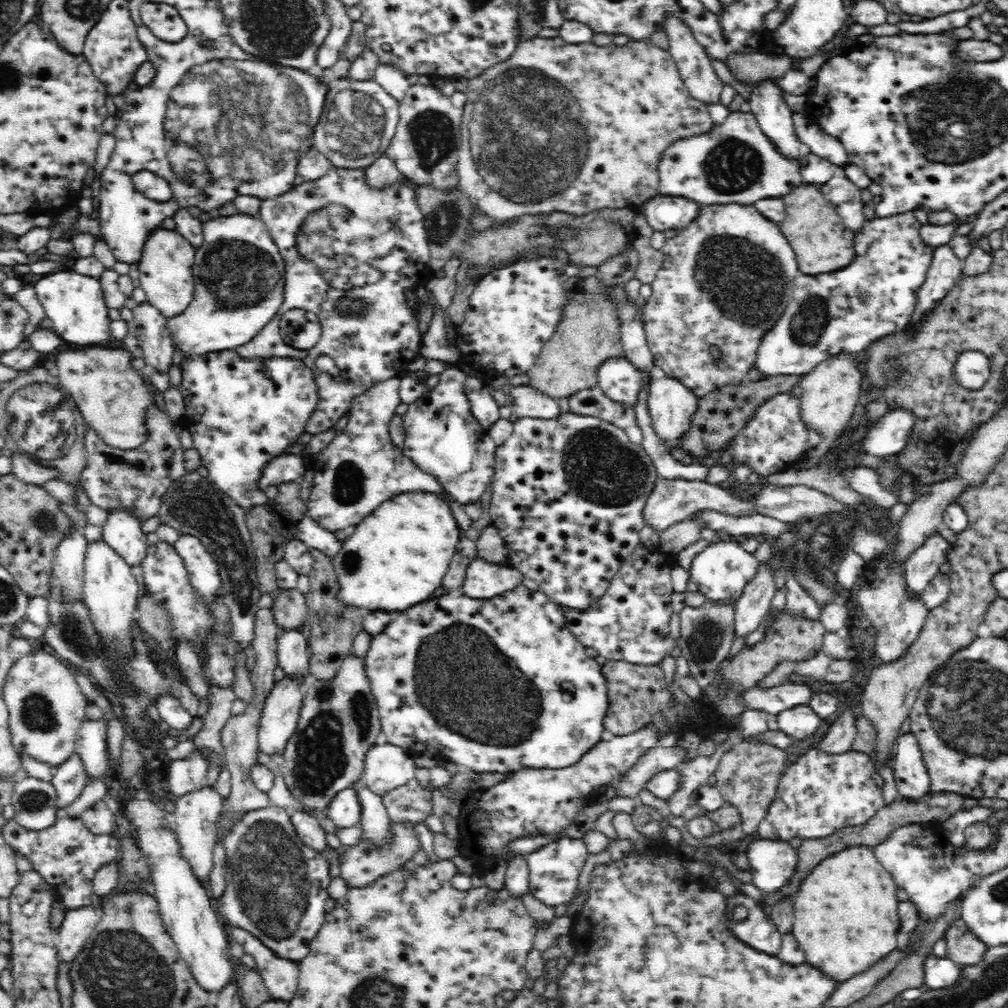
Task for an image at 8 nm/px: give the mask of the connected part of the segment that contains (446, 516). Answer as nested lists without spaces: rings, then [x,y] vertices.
[[[402,493],[383,501],[348,531],[331,563],[338,583],[338,600],[363,613],[402,612],[424,602],[442,586],[458,544],[458,526],[450,505],[437,493]]]

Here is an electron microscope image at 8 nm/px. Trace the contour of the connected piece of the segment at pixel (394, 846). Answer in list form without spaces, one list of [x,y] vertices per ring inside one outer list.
[[[394,823],[392,830],[394,838],[392,844],[385,850],[367,848],[367,845],[360,842],[356,846],[346,847],[344,851],[339,852],[340,876],[344,878],[348,889],[350,887],[370,886],[370,882],[374,882],[376,878],[388,871],[404,866],[408,860],[412,861],[414,854],[420,850],[418,834],[414,831],[414,828],[414,824]]]

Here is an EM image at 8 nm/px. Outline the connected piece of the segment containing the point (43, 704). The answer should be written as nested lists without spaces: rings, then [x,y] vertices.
[[[44,650],[24,655],[14,663],[4,688],[4,698],[10,709],[10,732],[13,734],[13,744],[19,754],[26,752],[33,758],[44,760],[53,766],[60,766],[75,752],[78,732],[85,718],[87,699],[80,690],[72,669],[66,663],[58,660],[56,654]]]

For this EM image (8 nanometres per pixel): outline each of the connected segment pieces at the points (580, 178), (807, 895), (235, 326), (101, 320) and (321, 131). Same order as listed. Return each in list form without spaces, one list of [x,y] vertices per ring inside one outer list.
[[[536,36],[522,39],[516,43],[515,51],[504,62],[494,64],[494,66],[486,68],[482,74],[468,79],[465,95],[467,101],[463,108],[459,128],[461,137],[459,138],[457,175],[459,176],[458,189],[473,206],[473,213],[465,226],[467,236],[472,236],[476,232],[488,231],[496,224],[529,214],[562,212],[583,218],[586,213],[596,212],[602,208],[639,208],[647,199],[657,195],[659,179],[657,160],[667,144],[679,138],[705,133],[715,125],[710,118],[708,104],[690,94],[679,74],[674,57],[668,50],[655,45],[651,39],[642,42],[628,41],[622,46],[616,46],[614,43],[599,46],[592,42],[568,44],[560,37]]]
[[[852,845],[827,855],[803,879],[792,899],[794,922],[791,933],[805,952],[806,962],[840,982],[866,970],[897,944],[897,899],[899,887],[882,866],[872,847]]]
[[[234,214],[204,224],[204,244],[196,248],[194,301],[181,316],[168,318],[174,350],[183,356],[232,350],[246,345],[281,310],[285,263],[262,220]]]
[[[60,268],[42,276],[32,286],[44,307],[46,317],[52,320],[54,331],[65,341],[68,348],[77,345],[91,347],[114,344],[109,325],[109,309],[106,307],[100,279]]]
[[[340,78],[336,90],[328,90],[318,124],[313,128],[313,146],[338,168],[370,166],[385,154],[399,122],[399,100],[372,79]]]

